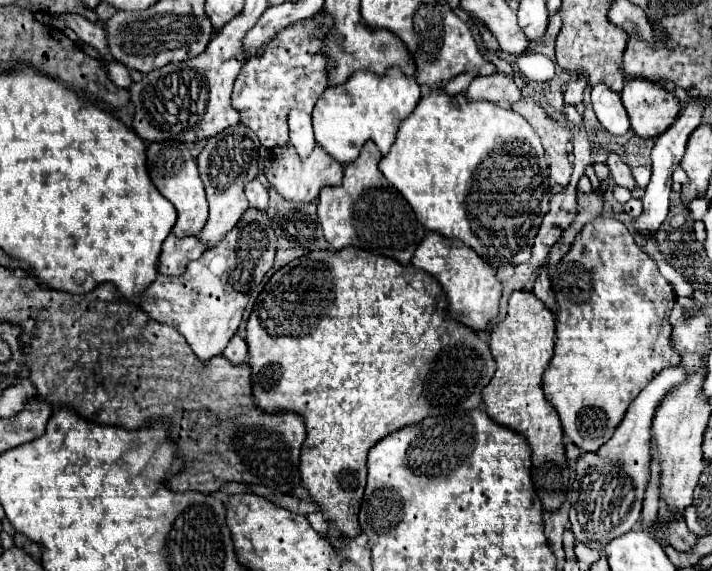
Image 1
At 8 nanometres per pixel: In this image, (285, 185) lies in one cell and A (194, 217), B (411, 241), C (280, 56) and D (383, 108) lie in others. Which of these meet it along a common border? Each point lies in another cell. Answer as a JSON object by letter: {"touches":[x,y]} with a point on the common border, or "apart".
{"A":"apart","B":{"touches":[332,185]},"C":{"touches":[279,145]},"D":{"touches":[330,154]}}

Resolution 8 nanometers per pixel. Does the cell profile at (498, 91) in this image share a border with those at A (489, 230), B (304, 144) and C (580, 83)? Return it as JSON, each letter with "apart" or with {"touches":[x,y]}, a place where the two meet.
{"A":{"touches":[483,100]},"B":"apart","C":"apart"}

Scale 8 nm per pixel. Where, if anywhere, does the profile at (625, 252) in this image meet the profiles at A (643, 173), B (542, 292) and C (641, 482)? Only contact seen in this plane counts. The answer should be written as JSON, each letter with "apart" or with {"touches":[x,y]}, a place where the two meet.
{"A":"apart","B":{"touches":[553,293]},"C":{"touches":[628,407]}}

